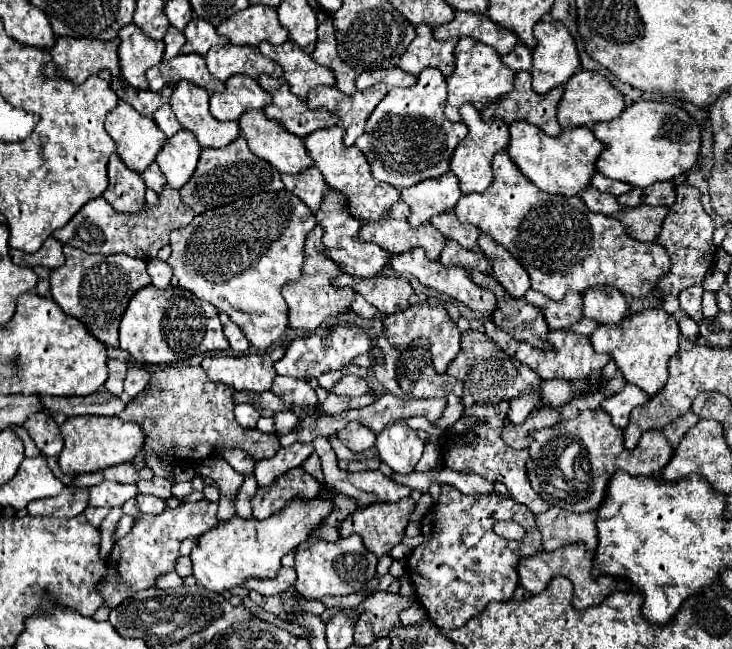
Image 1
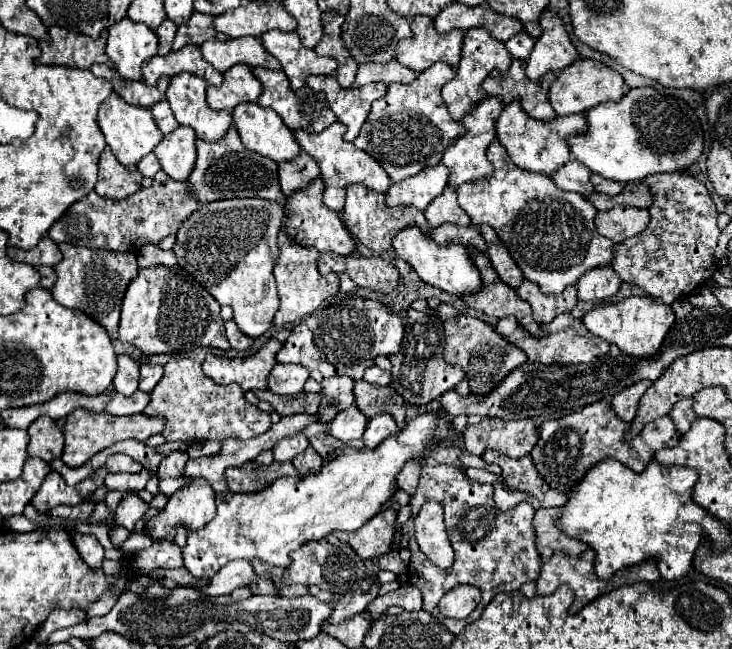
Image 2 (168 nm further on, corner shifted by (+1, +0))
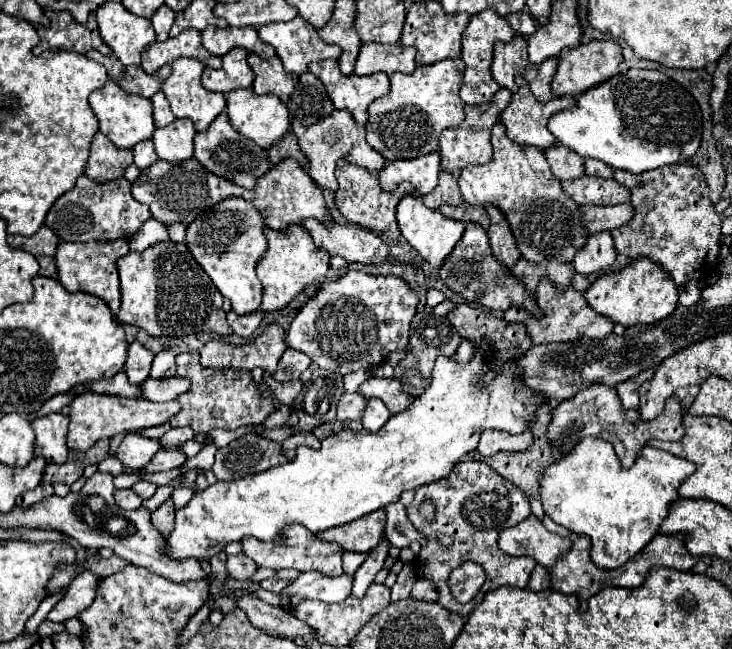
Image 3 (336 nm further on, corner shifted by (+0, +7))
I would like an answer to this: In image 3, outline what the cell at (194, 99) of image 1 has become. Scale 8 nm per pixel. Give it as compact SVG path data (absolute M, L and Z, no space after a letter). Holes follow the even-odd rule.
M182 57L182 59L176 59L172 63L172 73L162 83L162 93L170 101L172 113L176 117L188 117L188 119L192 119L196 131L204 131L212 123L212 119L216 119L216 115L220 115L224 111L224 107L226 107L226 97L222 93L212 93L212 91L208 91L208 89L202 87L202 83L200 83L202 71L204 71L204 63L200 63L196 59Z

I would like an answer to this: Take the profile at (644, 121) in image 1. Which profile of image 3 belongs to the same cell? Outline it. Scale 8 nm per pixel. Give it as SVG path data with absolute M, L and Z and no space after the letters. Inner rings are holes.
M628 69L582 93L572 109L554 113L548 131L580 157L594 157L612 169L644 173L690 159L702 137L696 99L674 79L656 69Z

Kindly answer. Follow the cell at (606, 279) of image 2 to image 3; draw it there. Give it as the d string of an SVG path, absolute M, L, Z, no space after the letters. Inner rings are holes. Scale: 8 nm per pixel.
M604 231L604 233L588 235L586 245L576 251L572 263L578 273L590 275L590 273L608 269L614 263L614 259L616 259L614 239L608 231Z

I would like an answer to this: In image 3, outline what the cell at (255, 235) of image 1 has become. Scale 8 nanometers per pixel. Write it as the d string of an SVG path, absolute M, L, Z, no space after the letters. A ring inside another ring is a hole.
M224 199L202 217L196 217L186 229L186 245L198 259L202 269L210 275L222 297L230 299L232 311L238 315L260 309L262 283L256 275L256 263L264 255L268 243L264 241L264 219L252 203L244 199Z

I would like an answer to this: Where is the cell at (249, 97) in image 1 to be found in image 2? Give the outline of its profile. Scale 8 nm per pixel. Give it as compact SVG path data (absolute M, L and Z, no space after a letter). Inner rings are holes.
M235 64L231 70L223 74L223 78L225 80L219 88L215 86L207 88L207 104L211 110L233 112L237 104L255 102L263 92L261 82L253 76L251 68L245 64Z

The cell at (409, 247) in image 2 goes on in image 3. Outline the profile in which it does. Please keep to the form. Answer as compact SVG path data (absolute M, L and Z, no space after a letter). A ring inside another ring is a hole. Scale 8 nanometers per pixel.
M412 193L400 199L398 203L398 225L402 235L406 237L406 241L422 255L422 259L426 259L428 263L432 263L436 269L440 269L440 263L446 259L446 255L450 255L450 251L456 247L456 243L460 241L462 233L464 233L464 223L454 221L454 219L446 219L438 209L430 209L422 203L420 193Z

